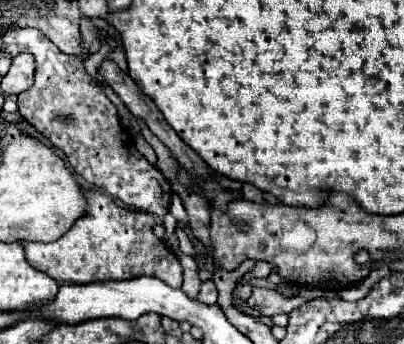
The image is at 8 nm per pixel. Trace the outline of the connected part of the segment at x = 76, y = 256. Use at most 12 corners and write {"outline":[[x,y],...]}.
{"outline":[[99,190],[57,242],[23,242],[59,280],[157,276],[181,288],[155,216]]}

